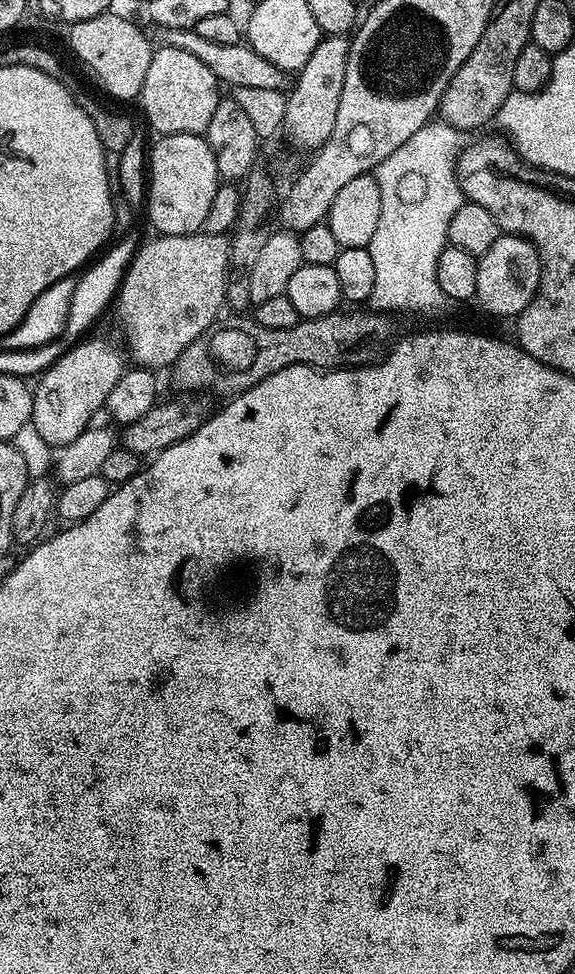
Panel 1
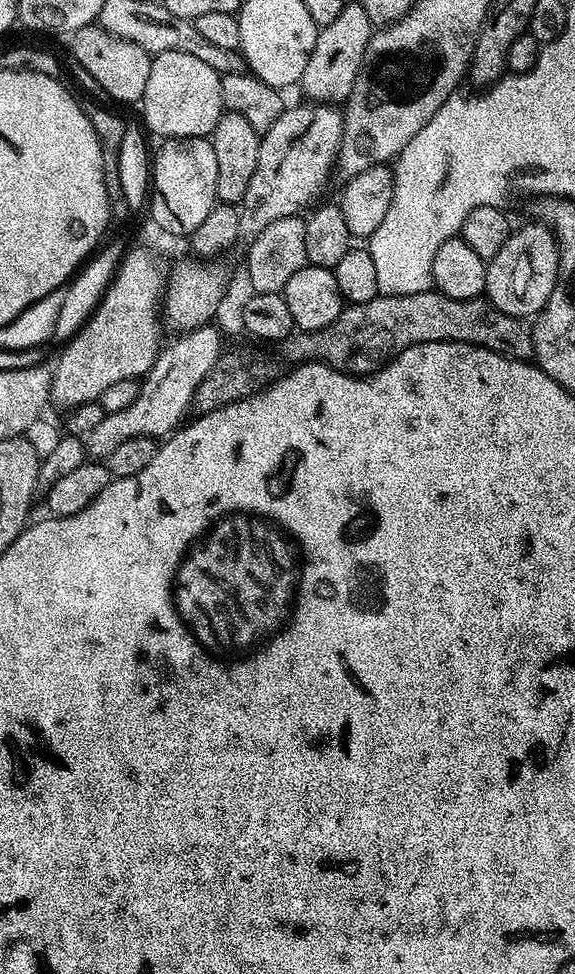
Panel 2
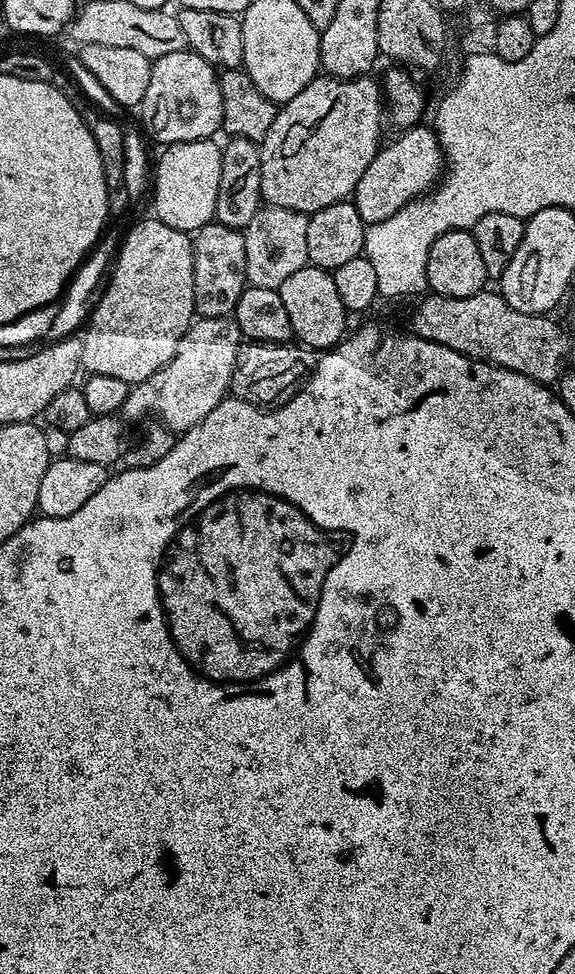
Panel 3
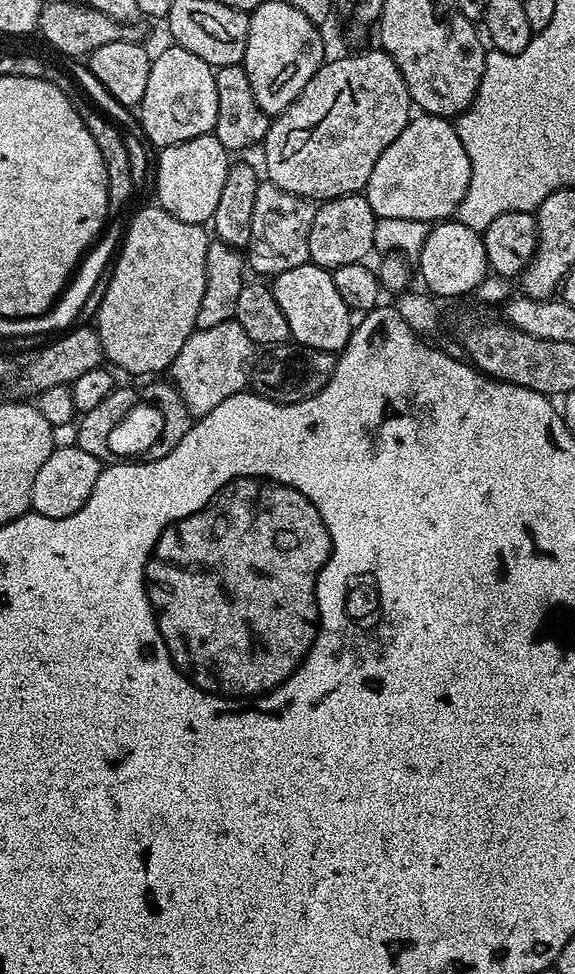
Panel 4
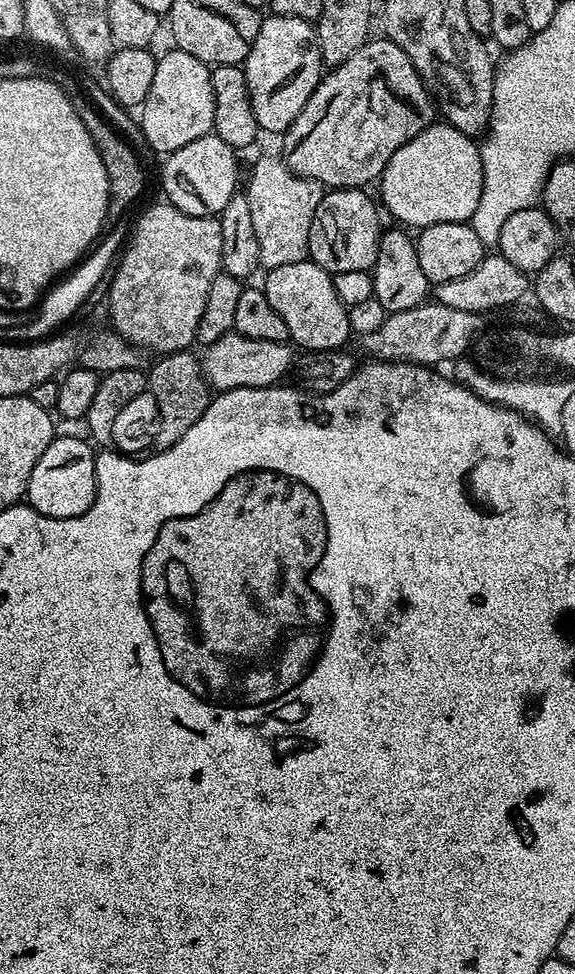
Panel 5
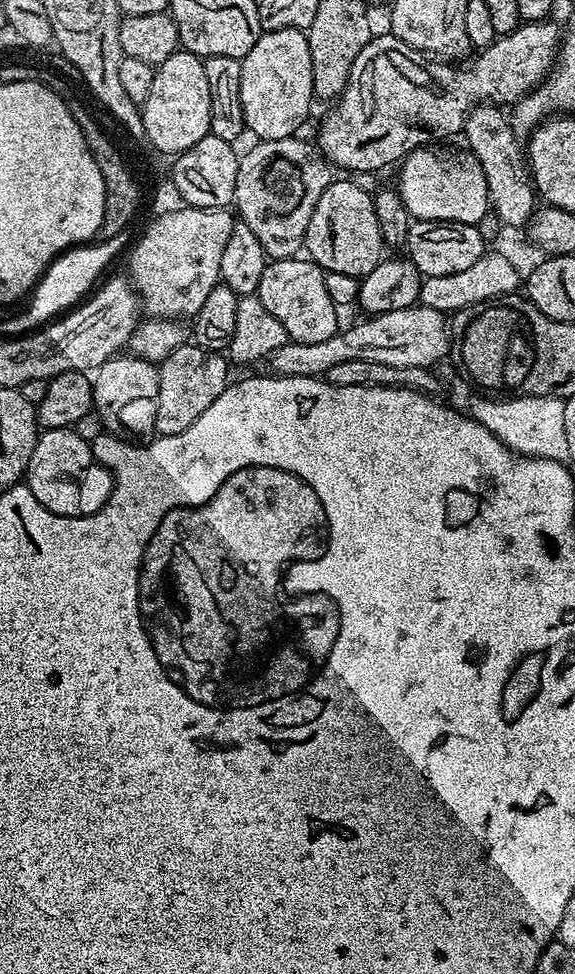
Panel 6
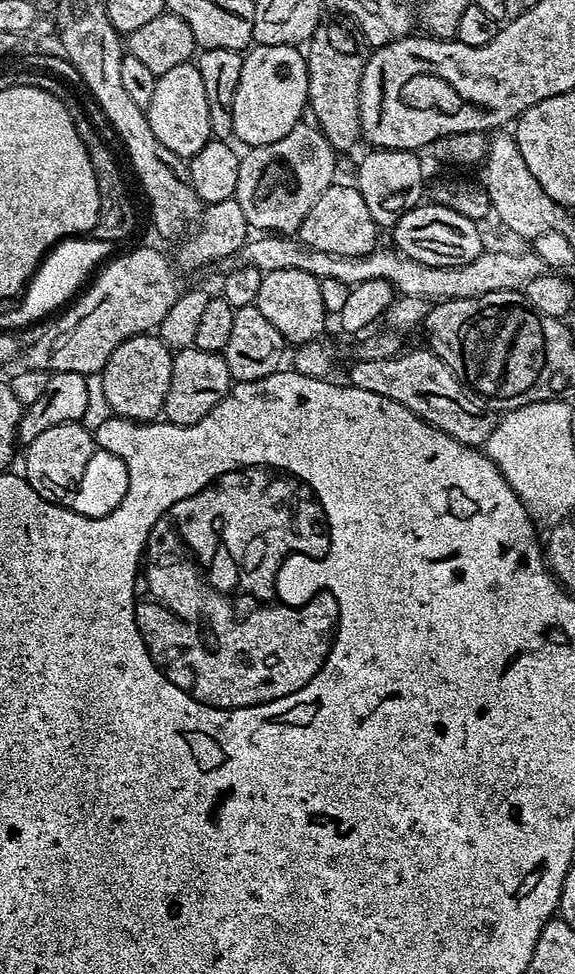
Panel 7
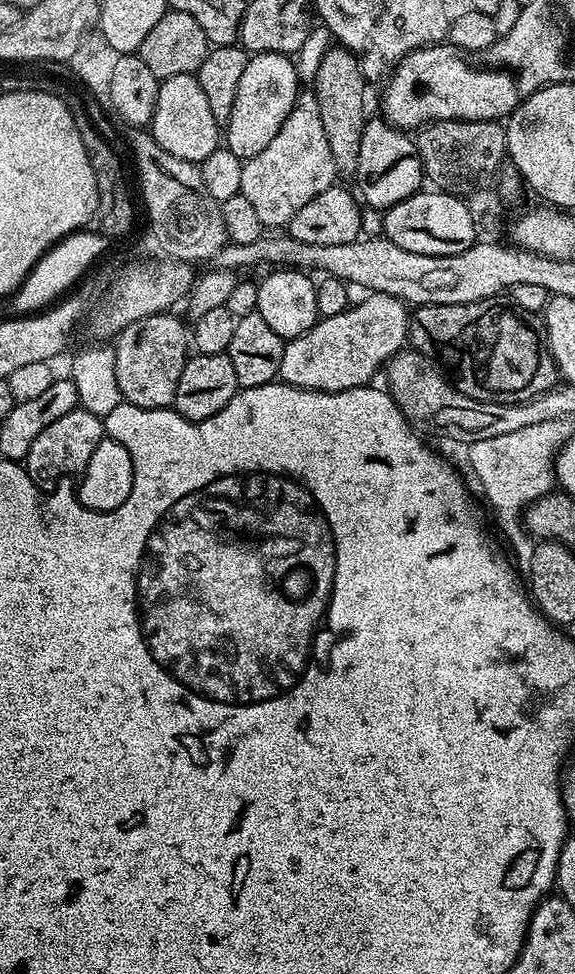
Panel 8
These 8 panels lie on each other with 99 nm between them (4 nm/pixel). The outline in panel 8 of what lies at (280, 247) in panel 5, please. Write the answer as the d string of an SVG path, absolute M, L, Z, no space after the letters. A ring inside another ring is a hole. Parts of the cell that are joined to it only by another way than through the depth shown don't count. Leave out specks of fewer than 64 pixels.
M304 90L296 97L295 106L290 110L286 122L282 122L282 130L274 134L270 146L266 146L262 154L254 154L244 161L240 194L254 206L262 224L276 230L279 224L280 227L287 226L290 218L294 218L294 214L298 214L298 210L302 210L310 198L318 198L322 190L333 187L337 180L334 157L319 116L316 93Z

